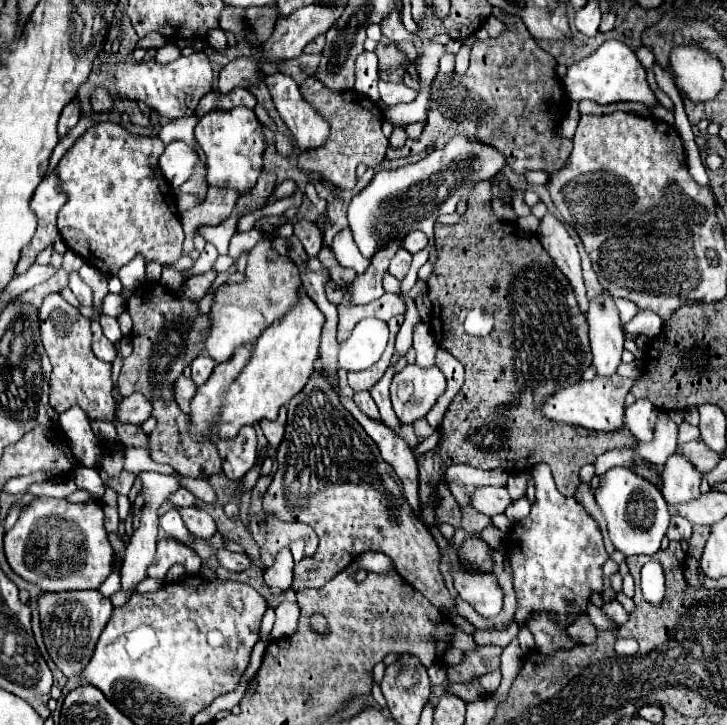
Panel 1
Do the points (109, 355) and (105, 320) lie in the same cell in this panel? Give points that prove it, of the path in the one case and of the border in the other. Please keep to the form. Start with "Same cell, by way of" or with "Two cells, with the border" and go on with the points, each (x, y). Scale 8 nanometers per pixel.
Two cells, with the border (97, 318), (97, 320), (100, 322), (100, 325), (102, 326), (104, 335), (114, 344)

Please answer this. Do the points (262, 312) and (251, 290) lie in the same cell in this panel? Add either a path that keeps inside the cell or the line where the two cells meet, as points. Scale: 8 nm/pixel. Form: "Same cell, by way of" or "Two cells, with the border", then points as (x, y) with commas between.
Same cell, by way of (261, 300)

